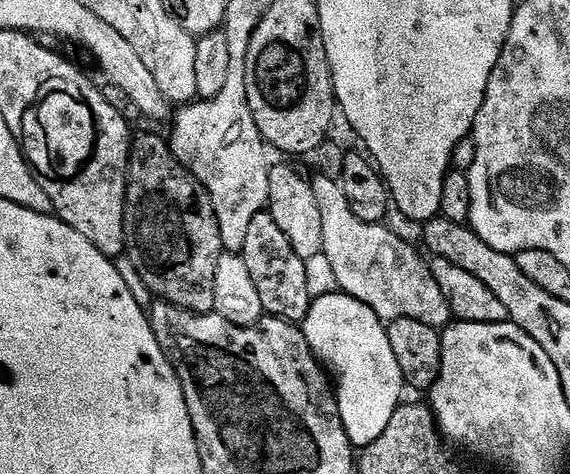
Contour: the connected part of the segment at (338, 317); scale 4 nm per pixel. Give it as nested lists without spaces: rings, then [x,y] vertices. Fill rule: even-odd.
[[[332,293],[314,298],[309,304],[309,311],[303,320],[303,330],[311,345],[317,362],[325,367],[328,363],[394,363],[395,349],[391,349],[391,341],[386,324],[367,305],[344,293]]]

